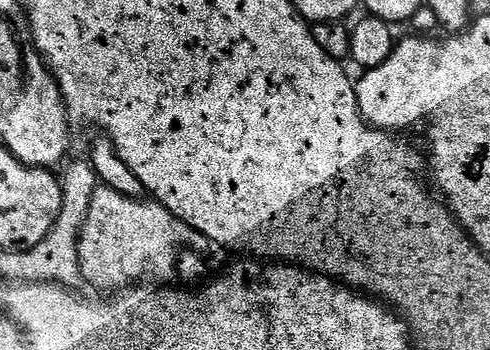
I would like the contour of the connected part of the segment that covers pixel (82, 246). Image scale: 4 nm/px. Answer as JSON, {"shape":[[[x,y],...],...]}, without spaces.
{"shape":[[[100,185],[94,190],[79,235],[77,270],[80,278],[103,294],[134,284],[165,284],[174,279],[178,255],[185,249],[205,256],[211,243],[154,199],[125,196]]]}

